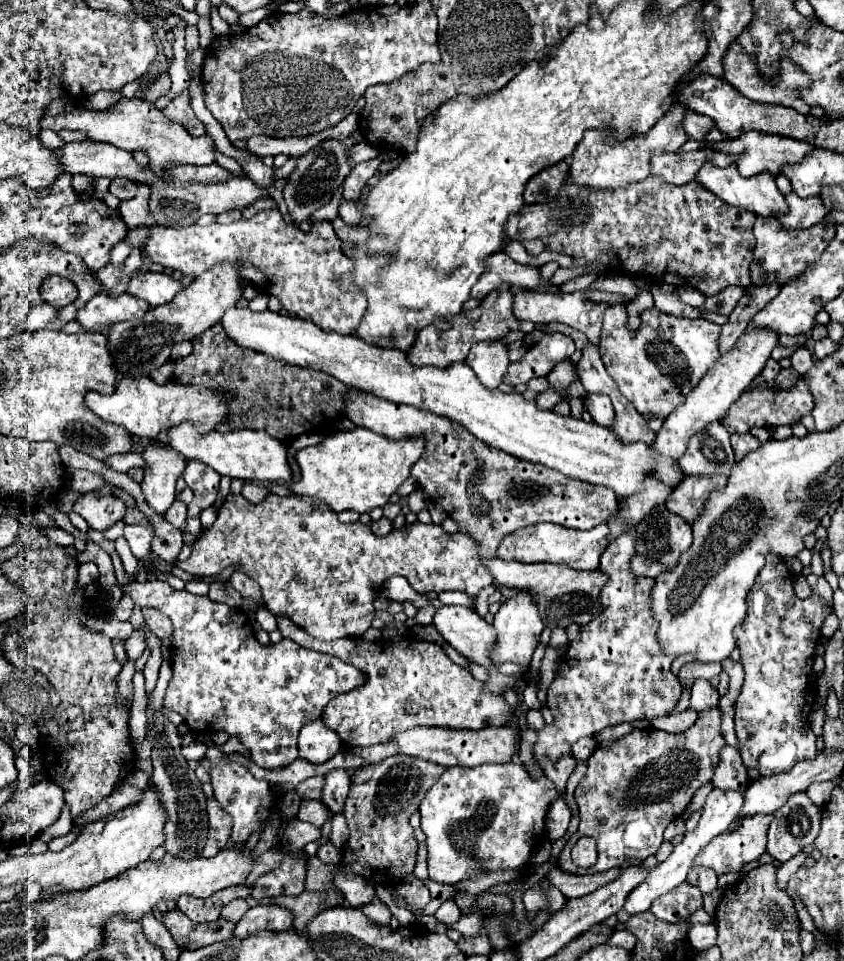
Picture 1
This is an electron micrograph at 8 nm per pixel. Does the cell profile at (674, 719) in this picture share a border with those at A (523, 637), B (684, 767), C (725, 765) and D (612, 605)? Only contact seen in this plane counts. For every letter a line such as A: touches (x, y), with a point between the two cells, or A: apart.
A: apart
B: touches (678, 731)
C: apart
D: touches (662, 716)

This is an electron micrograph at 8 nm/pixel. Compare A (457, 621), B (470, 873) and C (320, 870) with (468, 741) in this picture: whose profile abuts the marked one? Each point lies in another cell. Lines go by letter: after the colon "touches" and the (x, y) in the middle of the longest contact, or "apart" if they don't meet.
A: apart
B: touches (478, 765)
C: touches (423, 759)

